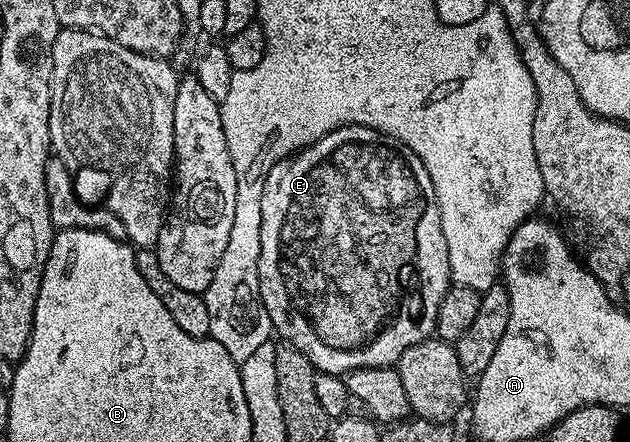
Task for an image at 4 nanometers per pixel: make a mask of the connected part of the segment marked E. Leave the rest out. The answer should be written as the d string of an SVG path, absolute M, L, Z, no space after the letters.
M338 127L334 131L329 131L324 138L310 144L309 147L304 147L301 151L295 151L287 159L281 159L276 165L272 165L272 169L264 181L264 197L260 197L260 265L258 266L258 276L260 277L260 297L268 309L271 328L277 334L279 331L285 342L290 343L296 349L300 349L300 353L304 353L304 357L308 357L308 361L312 361L315 372L323 375L345 376L348 371L364 369L365 367L394 367L399 357L404 353L404 349L412 349L412 345L423 343L424 340L435 334L434 326L438 320L440 301L444 301L446 292L452 286L450 266L448 265L448 245L444 241L444 229L440 225L440 209L436 201L436 193L432 189L432 177L428 177L428 169L424 169L420 157L416 157L416 153L412 153L412 149L408 149L400 141L396 141L387 135L381 135L379 131L374 131L371 127Z

